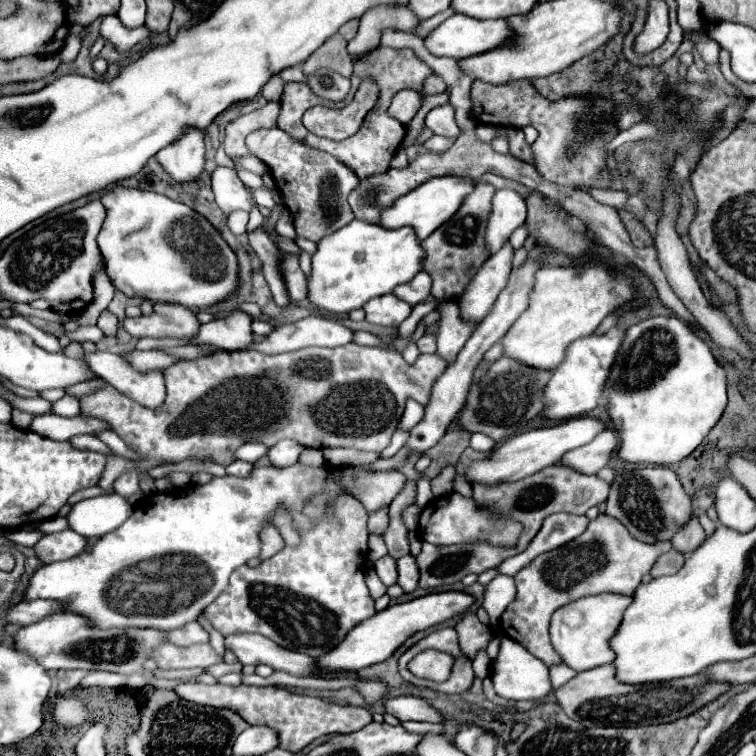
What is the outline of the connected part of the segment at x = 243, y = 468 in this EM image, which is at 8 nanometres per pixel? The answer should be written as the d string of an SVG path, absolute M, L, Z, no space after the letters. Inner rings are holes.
M237 460L226 467L228 475L247 477L253 470L254 465L249 462Z

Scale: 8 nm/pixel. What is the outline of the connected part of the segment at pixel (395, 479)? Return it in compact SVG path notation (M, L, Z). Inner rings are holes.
M342 468L338 474L338 482L344 484L344 490L348 494L352 494L356 500L360 500L364 504L364 508L368 512L372 512L372 508L380 508L380 504L390 504L392 498L402 490L404 486L404 476L396 470L388 470L388 472L368 472L362 468Z

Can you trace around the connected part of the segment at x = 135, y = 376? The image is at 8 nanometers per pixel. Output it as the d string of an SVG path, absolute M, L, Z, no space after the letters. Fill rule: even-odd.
M86 354L86 362L90 364L92 372L102 380L110 382L122 394L138 400L148 408L158 408L166 396L166 382L162 370L152 372L138 372L132 364L122 356L108 356L108 354Z

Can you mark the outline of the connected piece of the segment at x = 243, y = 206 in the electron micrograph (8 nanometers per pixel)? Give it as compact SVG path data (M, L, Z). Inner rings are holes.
M218 166L212 172L212 190L216 194L218 206L224 210L224 214L230 214L232 210L248 210L252 208L250 196L238 178L236 168L222 168Z

